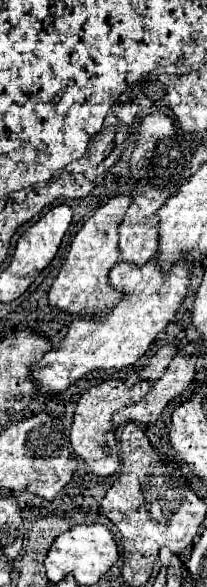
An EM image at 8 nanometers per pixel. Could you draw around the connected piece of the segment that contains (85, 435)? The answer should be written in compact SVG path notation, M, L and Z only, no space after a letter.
M107 380L89 388L77 402L77 410L75 410L73 426L71 426L71 446L75 454L81 456L87 462L87 466L101 478L111 476L119 466L119 454L115 446L115 436L111 430L111 416L117 410L123 410L131 404L135 404L133 390L119 380Z

